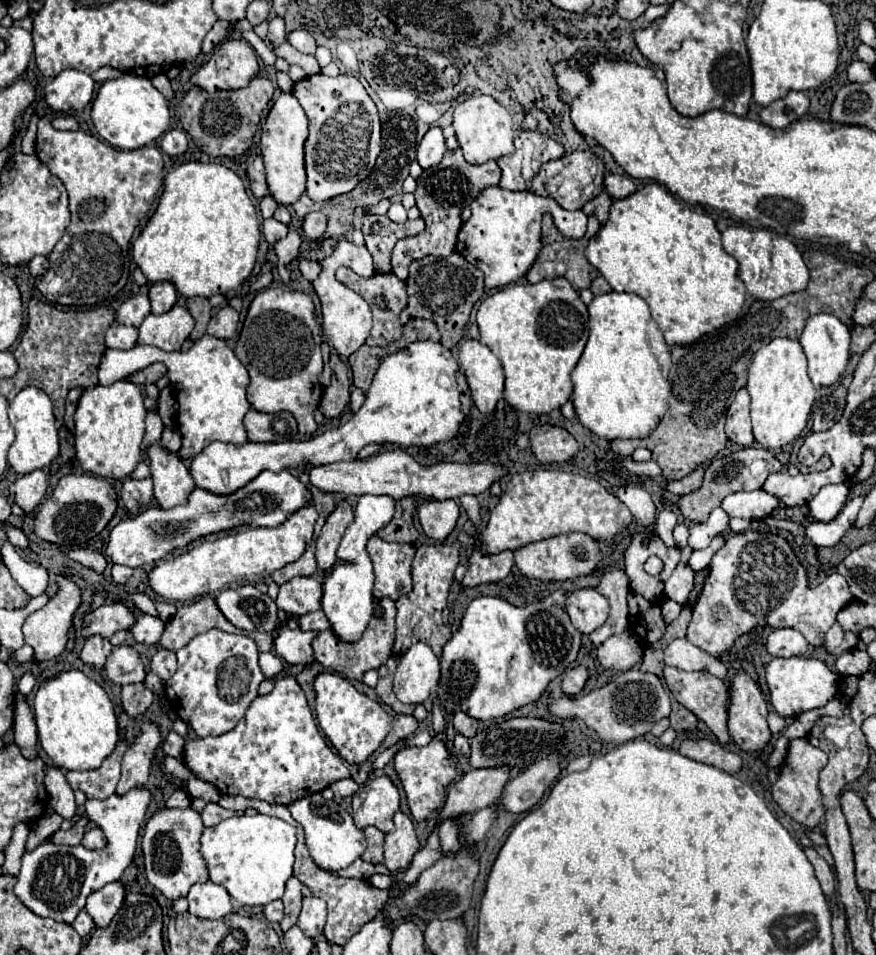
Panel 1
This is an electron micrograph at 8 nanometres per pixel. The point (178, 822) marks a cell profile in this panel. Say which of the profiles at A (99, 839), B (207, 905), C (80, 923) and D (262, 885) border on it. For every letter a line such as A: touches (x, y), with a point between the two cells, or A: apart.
A: apart
B: touches (195, 883)
C: apart
D: touches (202, 855)

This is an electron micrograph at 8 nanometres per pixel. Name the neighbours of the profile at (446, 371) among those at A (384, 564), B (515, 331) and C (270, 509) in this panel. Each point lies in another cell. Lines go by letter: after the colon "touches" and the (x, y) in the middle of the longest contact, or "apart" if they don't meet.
A: apart
B: apart
C: touches (229, 494)

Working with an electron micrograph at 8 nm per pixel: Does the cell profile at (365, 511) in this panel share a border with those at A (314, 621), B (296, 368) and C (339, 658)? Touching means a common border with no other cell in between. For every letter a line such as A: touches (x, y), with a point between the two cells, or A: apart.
A: touches (327, 617)
B: apart
C: touches (356, 639)

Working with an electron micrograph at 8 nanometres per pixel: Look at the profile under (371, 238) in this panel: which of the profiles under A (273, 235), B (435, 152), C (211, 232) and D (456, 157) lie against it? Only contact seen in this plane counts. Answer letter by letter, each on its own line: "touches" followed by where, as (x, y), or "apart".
A: apart
B: apart
C: apart
D: touches (405, 238)

